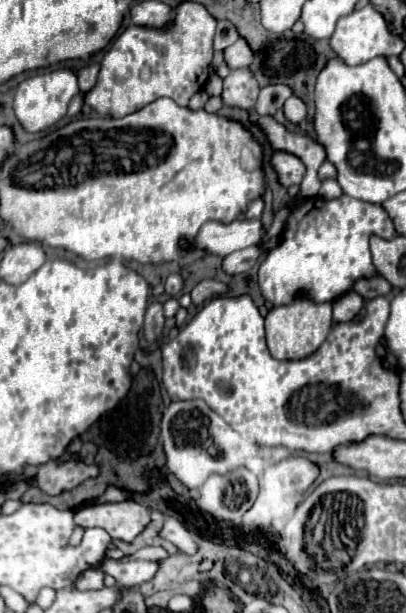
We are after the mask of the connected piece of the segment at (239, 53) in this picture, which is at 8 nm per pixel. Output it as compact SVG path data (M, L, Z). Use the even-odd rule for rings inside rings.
M238 38L230 48L224 50L226 56L226 64L236 70L236 68L246 68L252 64L254 60L254 50L250 48L250 44L244 38Z

